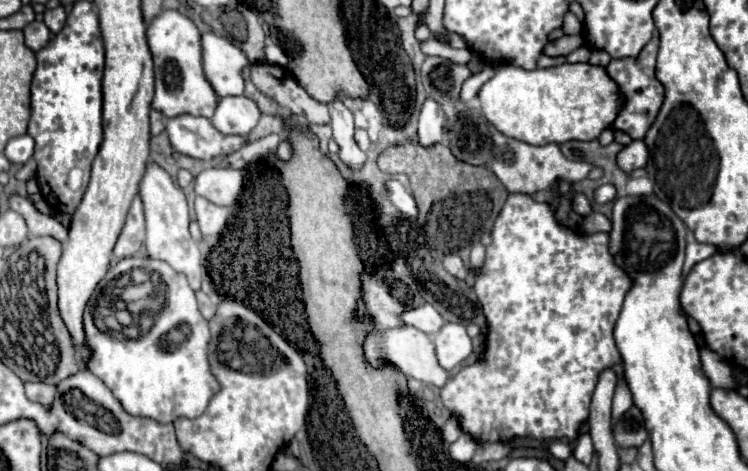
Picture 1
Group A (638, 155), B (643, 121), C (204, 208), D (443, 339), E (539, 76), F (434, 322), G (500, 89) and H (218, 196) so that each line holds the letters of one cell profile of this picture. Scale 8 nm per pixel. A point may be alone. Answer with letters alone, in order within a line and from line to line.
A
B
C
D
E G
F
H

